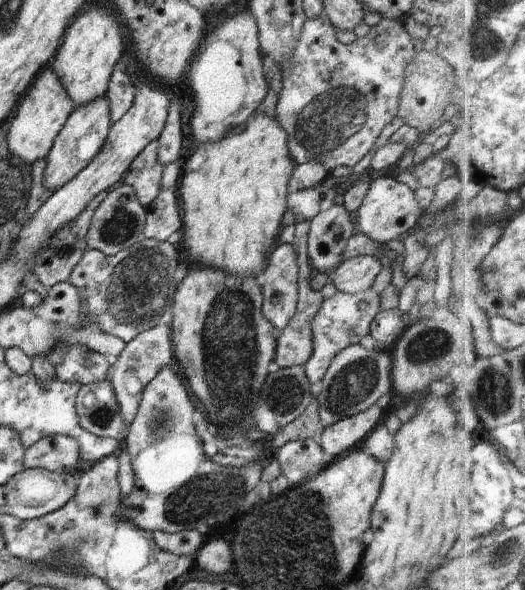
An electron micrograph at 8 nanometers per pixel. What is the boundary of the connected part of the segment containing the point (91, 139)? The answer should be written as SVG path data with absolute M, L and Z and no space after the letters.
M105 95L73 110L56 136L50 153L45 157L45 188L55 192L74 179L100 153L111 124L109 101Z

